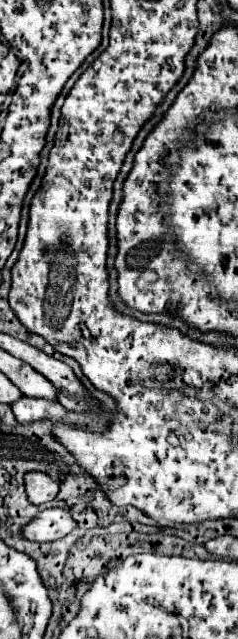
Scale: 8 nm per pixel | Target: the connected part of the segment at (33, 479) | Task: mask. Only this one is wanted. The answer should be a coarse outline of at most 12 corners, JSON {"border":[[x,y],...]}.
{"border":[[27,473],[25,489],[33,505],[53,501],[59,485],[49,475]]}

